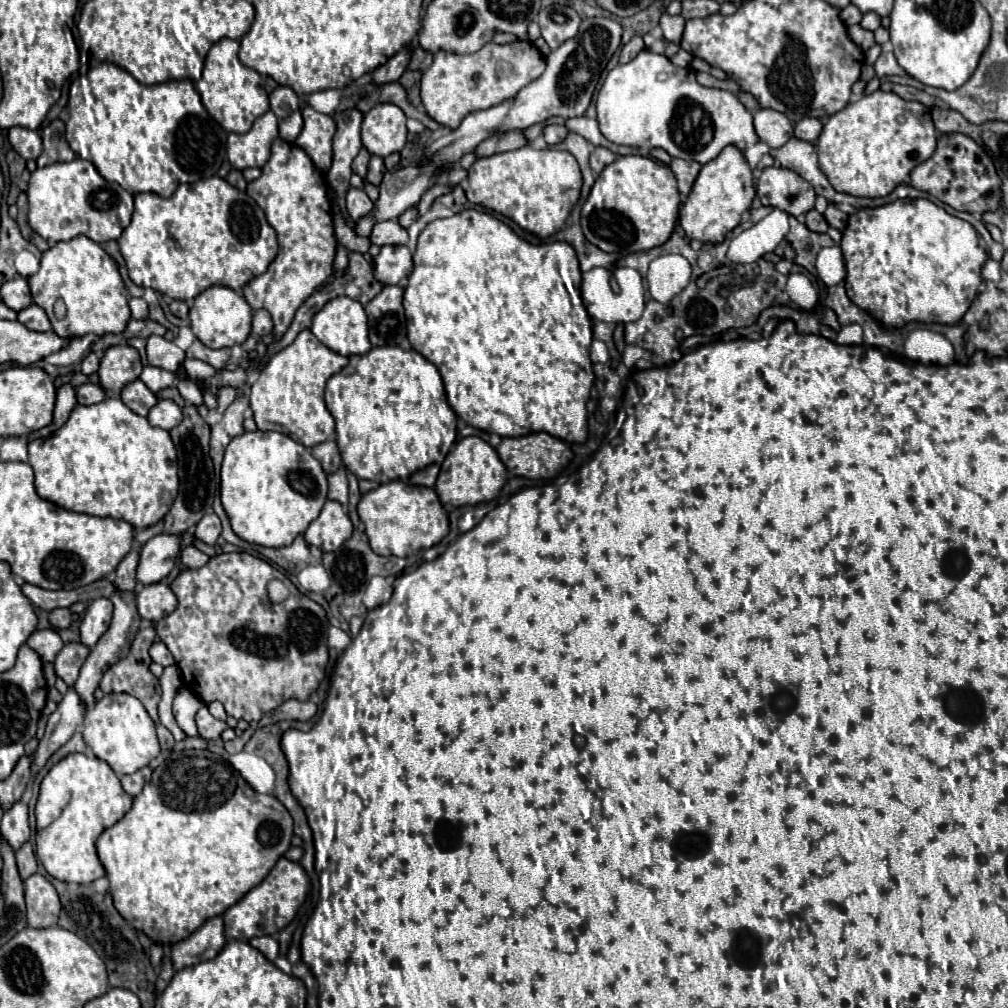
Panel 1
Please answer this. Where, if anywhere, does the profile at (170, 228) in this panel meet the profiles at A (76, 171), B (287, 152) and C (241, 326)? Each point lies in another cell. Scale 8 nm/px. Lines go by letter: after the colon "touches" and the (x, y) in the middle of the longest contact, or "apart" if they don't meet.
A: touches (130, 219)
B: touches (276, 236)
C: touches (213, 286)

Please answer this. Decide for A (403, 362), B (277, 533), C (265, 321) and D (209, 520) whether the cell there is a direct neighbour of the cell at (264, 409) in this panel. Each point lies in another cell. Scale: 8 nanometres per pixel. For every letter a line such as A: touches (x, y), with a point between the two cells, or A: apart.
A: touches (329, 378)
B: touches (286, 436)
C: apart
D: apart

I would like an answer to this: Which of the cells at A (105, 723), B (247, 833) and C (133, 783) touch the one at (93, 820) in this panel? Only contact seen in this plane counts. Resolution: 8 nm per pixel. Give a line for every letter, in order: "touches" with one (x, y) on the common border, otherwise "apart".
A: touches (107, 763)
B: touches (102, 832)
C: touches (123, 788)

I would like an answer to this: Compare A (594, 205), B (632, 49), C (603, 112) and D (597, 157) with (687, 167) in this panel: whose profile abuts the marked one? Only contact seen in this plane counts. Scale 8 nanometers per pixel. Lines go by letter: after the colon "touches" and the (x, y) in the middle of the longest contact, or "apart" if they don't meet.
A: touches (676, 182)
B: apart
C: touches (688, 160)
D: apart

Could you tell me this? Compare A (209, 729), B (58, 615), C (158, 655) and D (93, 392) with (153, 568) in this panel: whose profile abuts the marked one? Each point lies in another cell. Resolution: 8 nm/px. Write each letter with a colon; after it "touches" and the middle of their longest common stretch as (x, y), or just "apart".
A: apart
B: apart
C: apart
D: apart

